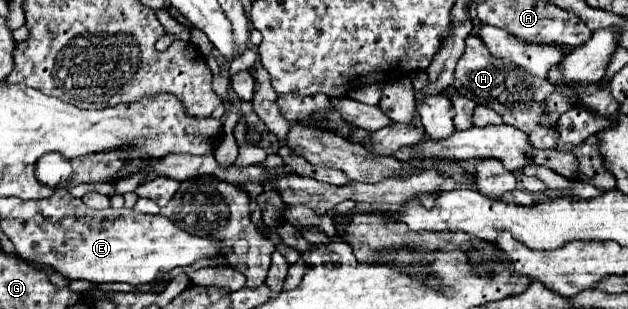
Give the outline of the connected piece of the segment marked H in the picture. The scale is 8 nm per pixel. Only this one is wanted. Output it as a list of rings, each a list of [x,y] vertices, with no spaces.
[[[470,34],[466,38],[466,52],[458,60],[454,86],[460,90],[462,96],[474,100],[480,106],[496,110],[504,118],[506,124],[512,124],[512,126],[528,132],[530,140],[536,148],[554,148],[556,146],[556,140],[558,140],[556,128],[548,130],[548,128],[538,126],[542,104],[544,104],[546,96],[554,90],[554,86],[548,80],[540,80],[540,78],[526,74],[524,70],[520,70],[518,66],[512,66],[510,62],[492,58],[492,54],[488,52],[488,48],[484,46],[484,42],[478,36]]]

